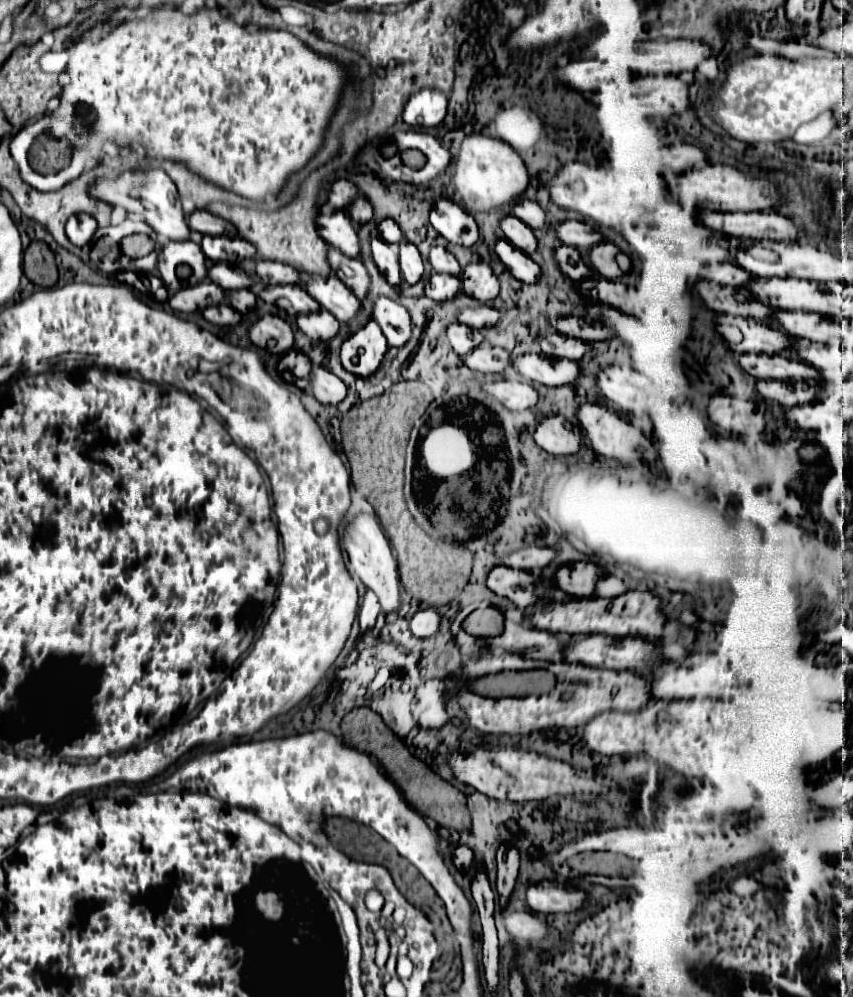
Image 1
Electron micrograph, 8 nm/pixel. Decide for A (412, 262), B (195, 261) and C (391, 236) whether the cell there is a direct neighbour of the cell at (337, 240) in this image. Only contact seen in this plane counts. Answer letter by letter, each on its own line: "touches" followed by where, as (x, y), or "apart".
A: apart
B: apart
C: apart

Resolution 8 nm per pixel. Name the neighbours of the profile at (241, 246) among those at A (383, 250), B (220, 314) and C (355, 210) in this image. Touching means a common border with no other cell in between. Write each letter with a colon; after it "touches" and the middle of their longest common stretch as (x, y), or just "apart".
A: apart
B: apart
C: apart

